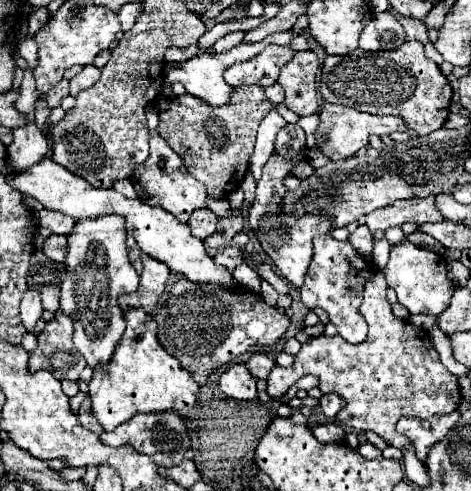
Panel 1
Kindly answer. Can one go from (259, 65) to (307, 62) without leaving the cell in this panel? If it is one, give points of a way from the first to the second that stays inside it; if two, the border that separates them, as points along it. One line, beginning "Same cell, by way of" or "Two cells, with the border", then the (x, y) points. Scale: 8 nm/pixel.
Two cells, with the border (278, 81), (278, 76), (280, 75), (281, 69), (288, 62), (290, 62), (292, 58), (294, 58), (296, 52)

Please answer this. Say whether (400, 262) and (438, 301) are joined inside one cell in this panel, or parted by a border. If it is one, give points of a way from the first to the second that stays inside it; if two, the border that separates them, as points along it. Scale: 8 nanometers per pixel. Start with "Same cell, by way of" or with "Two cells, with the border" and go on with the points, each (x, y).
Same cell, by way of (420, 286)

